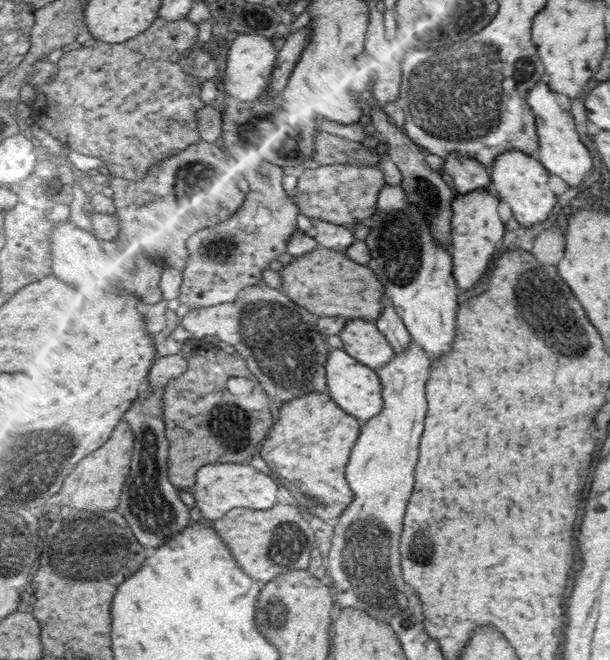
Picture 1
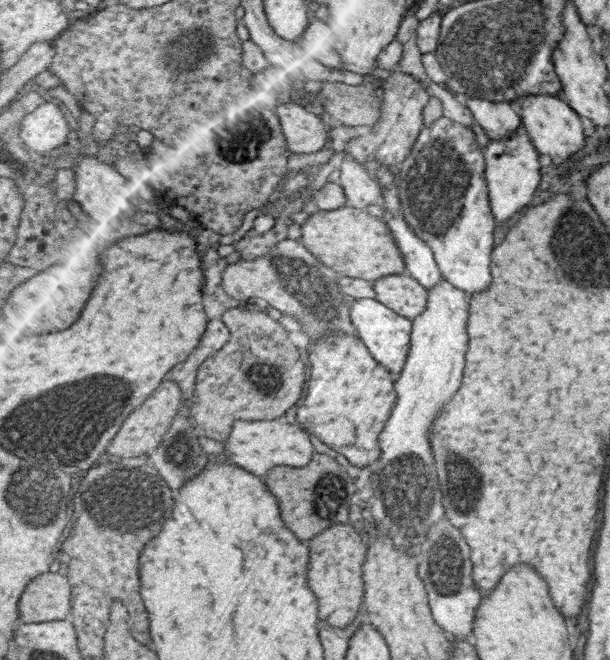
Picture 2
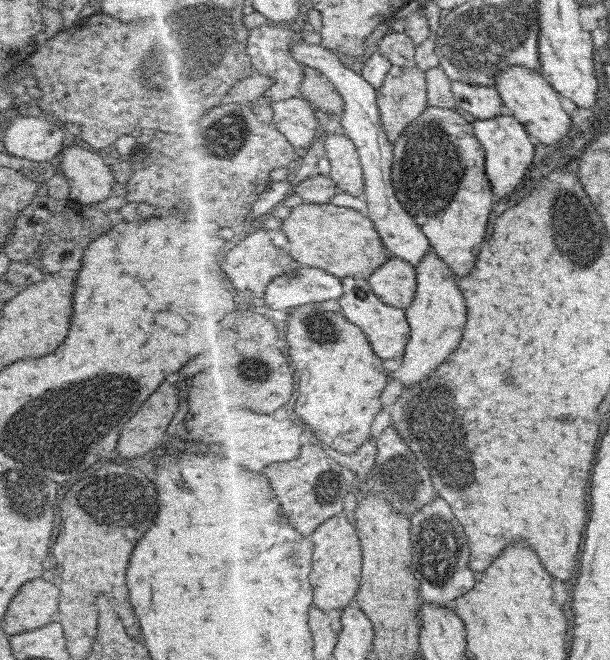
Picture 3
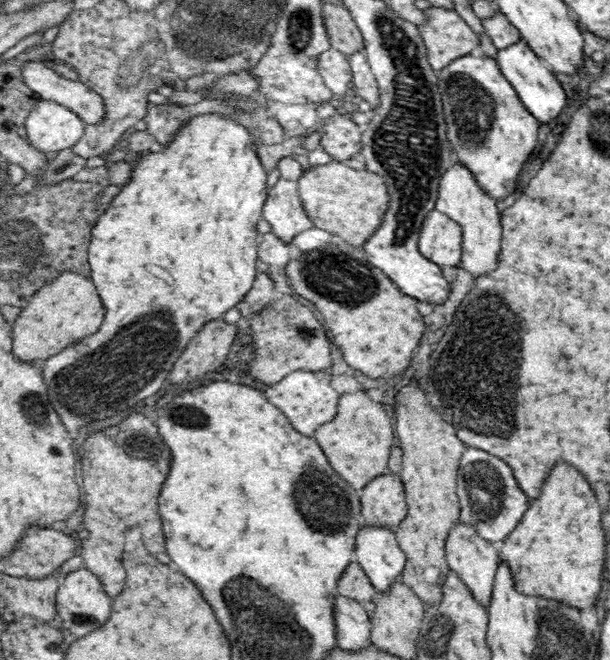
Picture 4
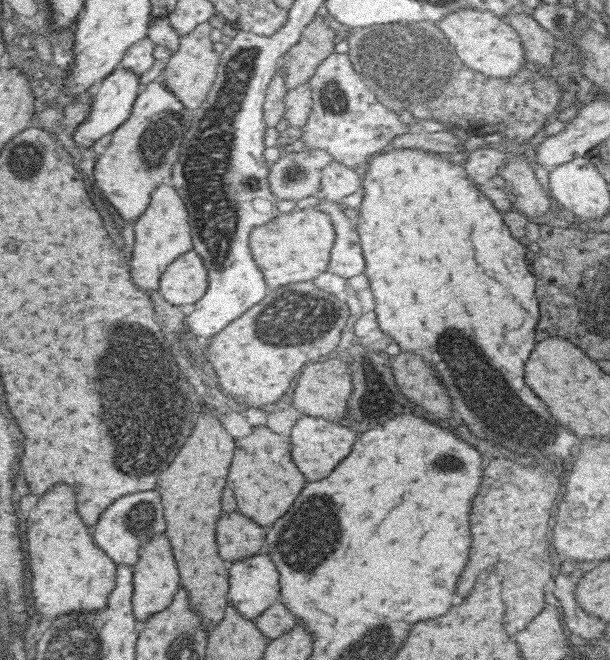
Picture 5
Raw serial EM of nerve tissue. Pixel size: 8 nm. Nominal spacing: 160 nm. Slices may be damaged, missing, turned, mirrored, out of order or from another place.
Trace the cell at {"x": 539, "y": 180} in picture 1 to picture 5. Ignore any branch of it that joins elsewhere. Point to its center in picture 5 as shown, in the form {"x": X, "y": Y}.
{"x": 117, "y": 13}

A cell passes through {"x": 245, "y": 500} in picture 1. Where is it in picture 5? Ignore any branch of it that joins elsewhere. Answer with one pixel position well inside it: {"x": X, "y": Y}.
{"x": 316, "y": 444}

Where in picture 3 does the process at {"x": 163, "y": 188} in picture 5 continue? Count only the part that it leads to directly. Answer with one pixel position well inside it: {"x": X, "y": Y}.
{"x": 436, "y": 318}

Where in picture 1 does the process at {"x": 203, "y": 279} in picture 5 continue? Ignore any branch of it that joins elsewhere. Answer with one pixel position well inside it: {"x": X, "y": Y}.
{"x": 360, "y": 338}

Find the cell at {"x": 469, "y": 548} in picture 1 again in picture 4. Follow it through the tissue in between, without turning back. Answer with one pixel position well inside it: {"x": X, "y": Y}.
{"x": 538, "y": 357}

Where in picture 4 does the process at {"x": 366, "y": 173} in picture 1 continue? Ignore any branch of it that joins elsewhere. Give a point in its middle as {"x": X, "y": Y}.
{"x": 447, "y": 39}

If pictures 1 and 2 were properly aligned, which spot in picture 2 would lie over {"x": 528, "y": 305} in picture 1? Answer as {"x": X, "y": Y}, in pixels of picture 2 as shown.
{"x": 566, "y": 266}

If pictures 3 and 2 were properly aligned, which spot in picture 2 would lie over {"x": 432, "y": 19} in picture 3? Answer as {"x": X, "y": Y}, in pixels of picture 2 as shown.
{"x": 437, "y": 21}

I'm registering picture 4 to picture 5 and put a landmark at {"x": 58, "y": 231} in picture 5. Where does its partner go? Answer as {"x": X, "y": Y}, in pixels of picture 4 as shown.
{"x": 567, "y": 187}

